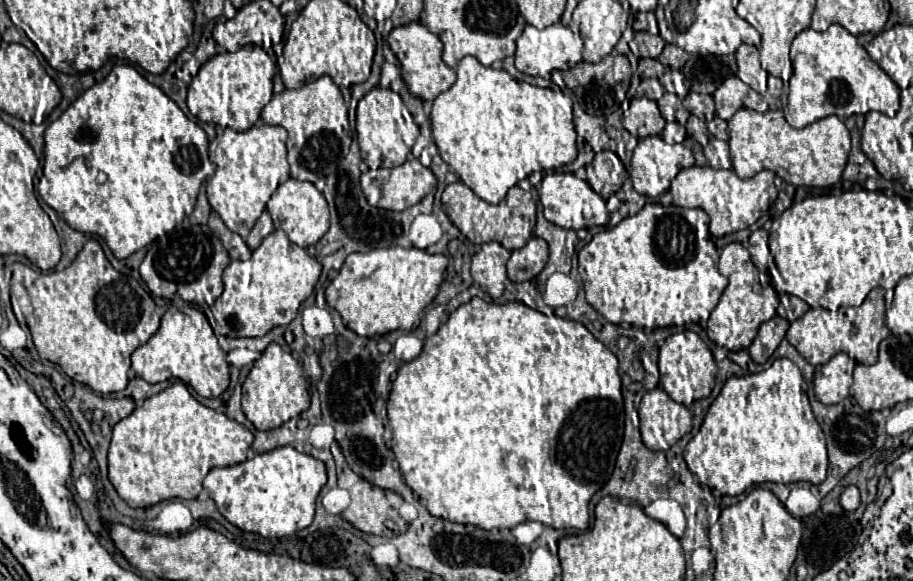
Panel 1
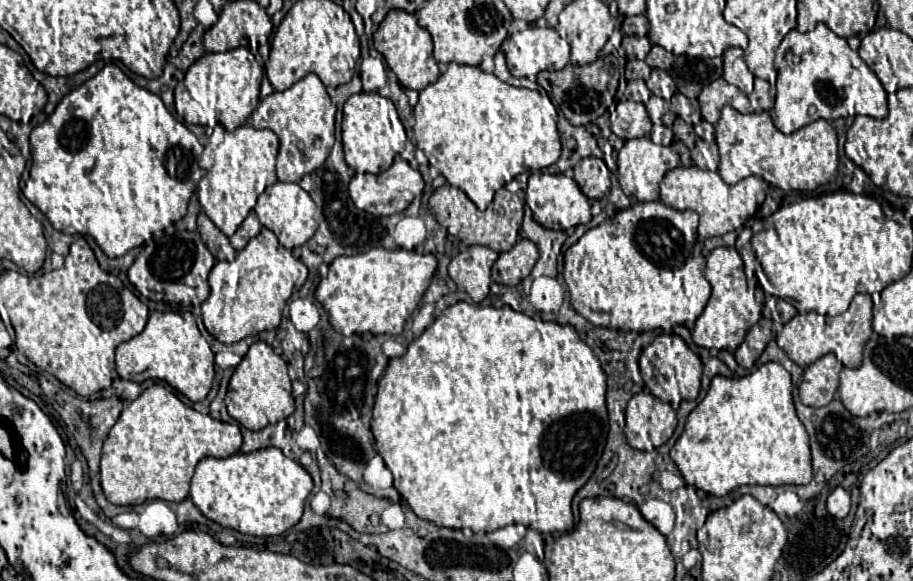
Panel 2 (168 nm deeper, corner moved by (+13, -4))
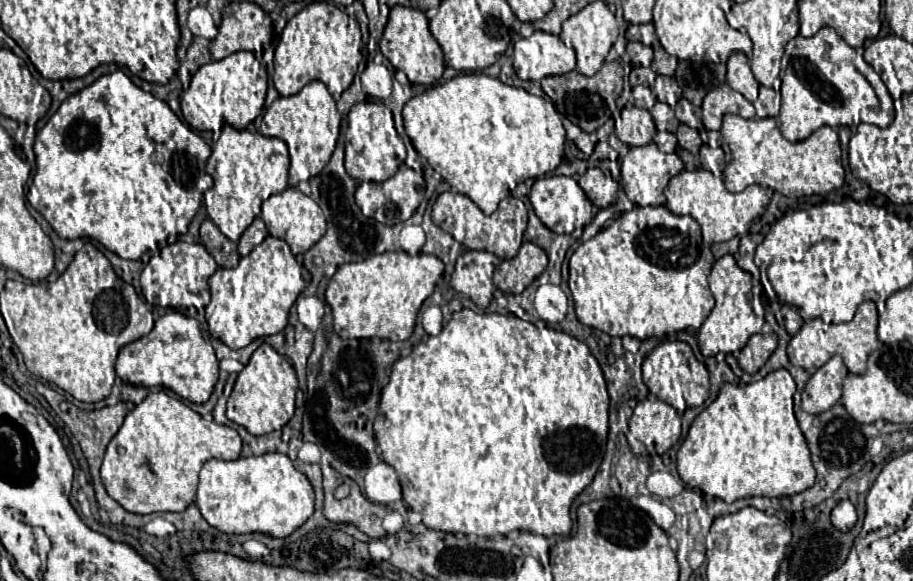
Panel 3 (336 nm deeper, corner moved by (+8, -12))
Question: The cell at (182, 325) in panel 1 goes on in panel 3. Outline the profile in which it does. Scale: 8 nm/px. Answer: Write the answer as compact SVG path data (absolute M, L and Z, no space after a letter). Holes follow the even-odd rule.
M173 311L159 317L149 335L119 349L115 371L125 383L143 387L167 387L187 401L205 403L217 383L219 361L213 347L203 339L199 323Z

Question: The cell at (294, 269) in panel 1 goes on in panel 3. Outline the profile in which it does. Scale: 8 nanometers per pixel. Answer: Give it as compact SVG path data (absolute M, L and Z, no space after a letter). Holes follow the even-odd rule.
M271 235L265 237L265 241L261 245L257 245L247 257L241 257L237 267L233 267L233 269L219 267L211 275L211 279L209 279L211 303L205 309L207 311L205 319L207 319L211 335L221 339L231 349L243 349L257 337L267 337L267 335L275 335L275 333L283 331L287 325L291 305L295 303L299 293L308 285L305 275L307 275L305 269L295 261L293 253L289 251L289 245L283 239L277 239Z

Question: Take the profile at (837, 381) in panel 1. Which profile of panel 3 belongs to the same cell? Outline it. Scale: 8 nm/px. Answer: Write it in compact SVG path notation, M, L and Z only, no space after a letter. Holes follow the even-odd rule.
M839 355L831 357L823 367L819 367L801 393L803 409L811 415L831 409L841 399L841 383L845 373L847 369Z

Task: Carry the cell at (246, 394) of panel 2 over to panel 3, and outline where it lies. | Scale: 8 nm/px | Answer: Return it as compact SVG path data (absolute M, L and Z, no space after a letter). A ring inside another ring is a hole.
M263 343L251 355L249 363L235 381L235 387L227 399L227 417L233 423L243 425L251 435L267 435L287 425L287 421L293 417L295 391L297 391L295 369L269 343Z

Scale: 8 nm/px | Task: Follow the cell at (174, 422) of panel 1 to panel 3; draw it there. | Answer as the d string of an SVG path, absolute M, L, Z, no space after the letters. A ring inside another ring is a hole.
M155 391L147 395L133 411L127 413L121 429L115 433L111 443L107 445L103 465L101 465L101 481L107 493L129 513L159 513L159 511L183 511L187 505L195 501L199 471L209 459L239 459L241 455L241 437L235 429L227 425L219 425L215 421L203 419L191 407L187 407L181 399L167 395L165 391Z

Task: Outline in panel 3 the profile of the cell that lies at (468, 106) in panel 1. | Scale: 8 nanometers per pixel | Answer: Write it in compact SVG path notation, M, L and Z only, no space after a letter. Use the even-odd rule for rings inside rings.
M485 73L457 75L447 83L435 85L403 107L405 131L415 151L451 185L453 191L467 195L485 215L491 215L499 201L509 195L511 185L525 179L537 179L555 171L563 159L565 129L549 97L535 97L525 89L505 85L497 77Z

